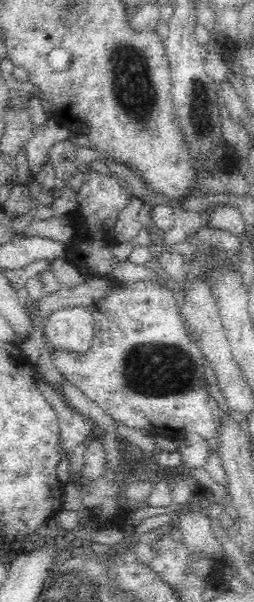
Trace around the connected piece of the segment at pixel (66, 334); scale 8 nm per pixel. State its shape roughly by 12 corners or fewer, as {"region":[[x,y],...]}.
{"region":[[68,306],[45,321],[52,350],[83,354],[93,344],[91,308]]}

